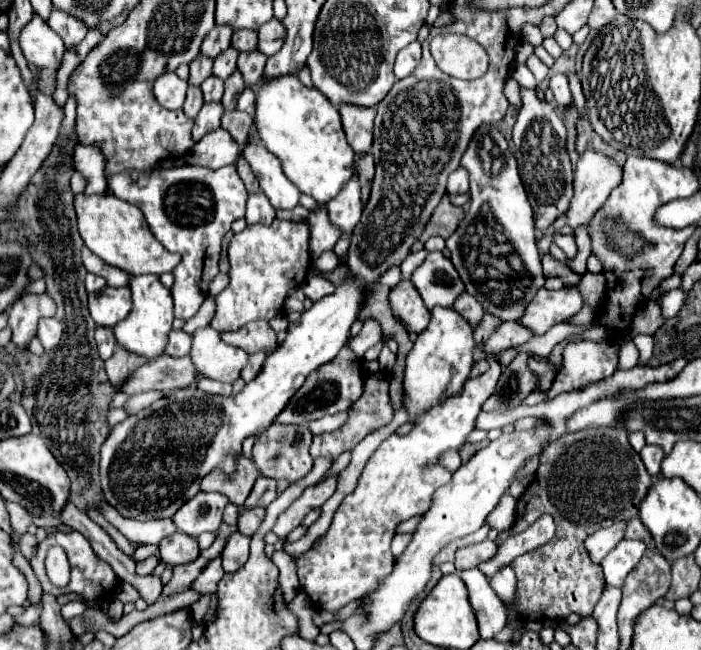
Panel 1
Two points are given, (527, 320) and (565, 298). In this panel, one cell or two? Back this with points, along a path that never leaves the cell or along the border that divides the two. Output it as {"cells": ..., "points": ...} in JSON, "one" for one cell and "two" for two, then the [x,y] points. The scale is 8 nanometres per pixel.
{"cells":"one","points":[[546,311]]}

